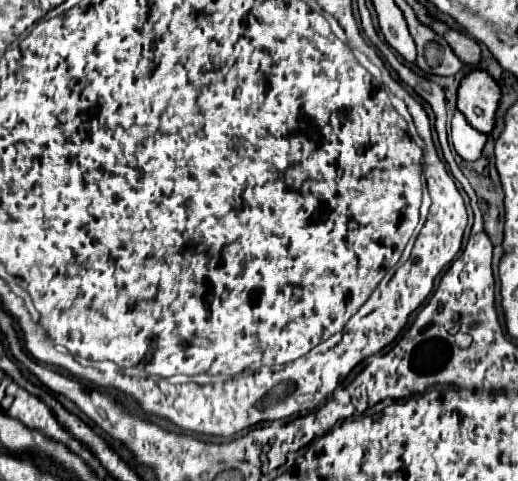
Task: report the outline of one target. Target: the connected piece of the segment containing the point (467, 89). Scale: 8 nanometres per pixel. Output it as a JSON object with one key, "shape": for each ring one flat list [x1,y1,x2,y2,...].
{"shape":[[482,69,468,73,458,89,458,111,480,133,490,133,496,125,496,109,502,91]]}

